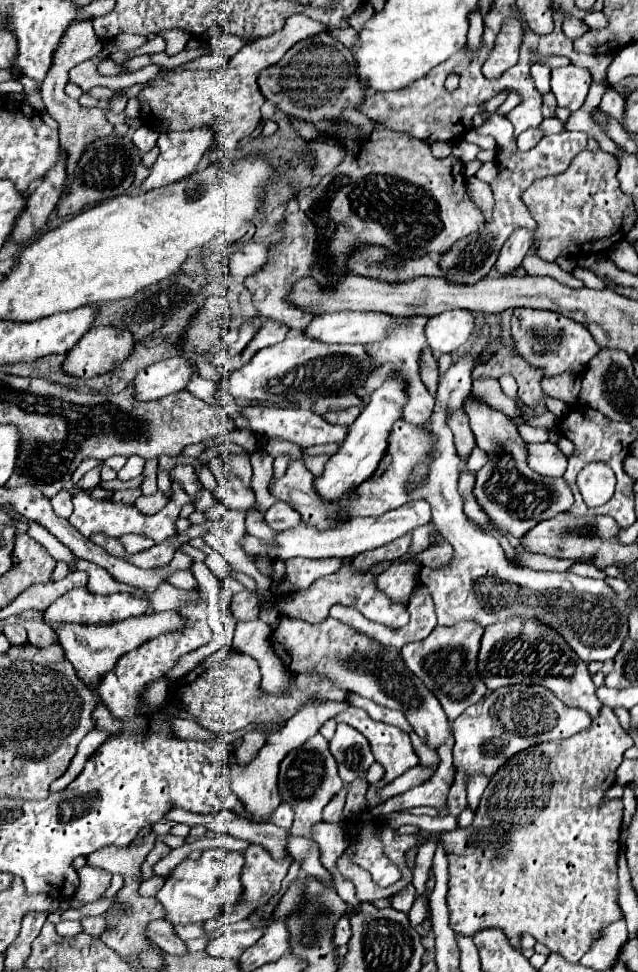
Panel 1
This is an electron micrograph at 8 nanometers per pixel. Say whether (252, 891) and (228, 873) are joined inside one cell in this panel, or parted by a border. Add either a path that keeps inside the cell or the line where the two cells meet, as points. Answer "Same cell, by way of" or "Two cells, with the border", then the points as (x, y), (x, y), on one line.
Two cells, with the border (202, 923), (222, 914), (228, 907), (234, 906), (242, 898), (243, 889), (242, 882), (240, 881), (244, 866), (242, 853)

